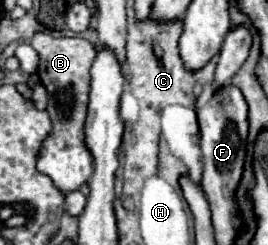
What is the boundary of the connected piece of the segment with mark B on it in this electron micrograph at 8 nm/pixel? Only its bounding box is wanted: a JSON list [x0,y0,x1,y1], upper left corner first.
[32,32,96,194]

